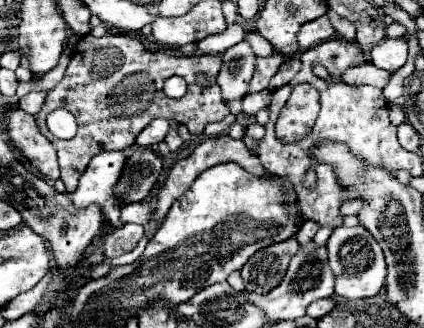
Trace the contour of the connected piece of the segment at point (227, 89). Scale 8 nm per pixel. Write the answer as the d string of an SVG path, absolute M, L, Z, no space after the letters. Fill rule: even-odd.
M241 41L229 47L223 55L223 67L217 75L217 85L221 85L225 101L229 101L231 113L241 113L241 97L247 95L249 77L253 77L255 69L255 53L247 41Z

